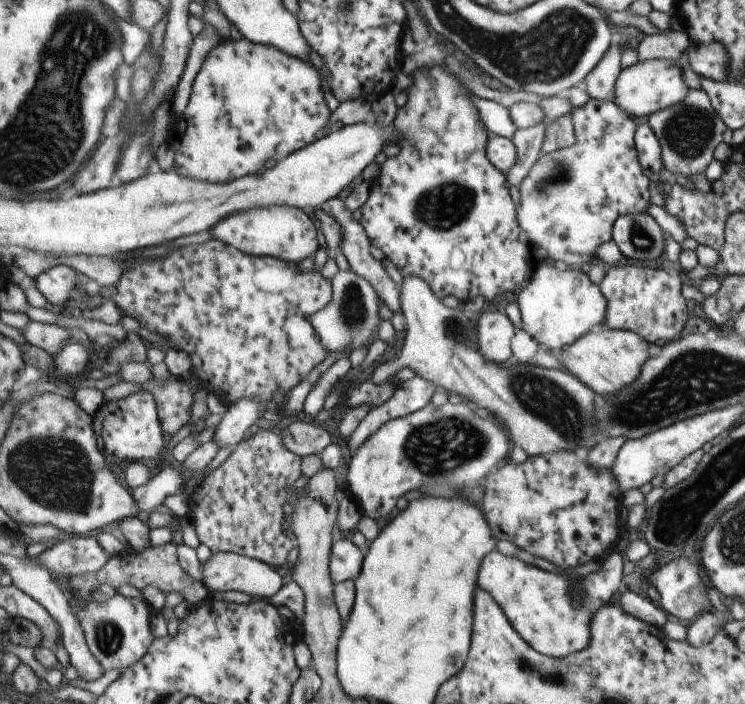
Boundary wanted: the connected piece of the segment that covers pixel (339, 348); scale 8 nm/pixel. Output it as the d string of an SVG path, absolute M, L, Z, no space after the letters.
M340 269L331 282L333 293L330 304L312 316L312 326L318 332L324 350L328 350L328 355L350 355L353 350L368 350L375 340L378 324L383 321L380 318L379 294L365 278L349 270Z

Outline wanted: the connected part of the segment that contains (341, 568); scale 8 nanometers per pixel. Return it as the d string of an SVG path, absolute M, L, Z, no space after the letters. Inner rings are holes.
M340 539L333 543L329 560L329 572L334 585L354 580L361 571L363 552L352 541Z

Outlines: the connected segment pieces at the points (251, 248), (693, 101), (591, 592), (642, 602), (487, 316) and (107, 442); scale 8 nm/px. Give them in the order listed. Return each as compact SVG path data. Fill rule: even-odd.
M270 206L270 208L256 208L240 214L232 214L216 228L212 228L214 238L238 248L246 254L256 256L274 256L286 262L299 265L304 258L310 258L318 250L318 232L312 220L292 206Z
M691 88L682 102L650 114L648 124L660 141L662 162L671 168L672 173L686 177L705 172L714 160L714 150L722 142L727 127L722 118L714 112L706 91Z
M494 550L482 558L477 588L486 590L496 599L512 628L530 648L546 656L564 657L588 648L591 620L602 605L615 598L622 576L629 570L623 554L607 553L603 561L598 572L582 577L582 580L572 580L560 573L528 566L518 557L505 556ZM574 590L582 590L578 602L572 598Z
M624 591L621 593L620 598L615 599L620 602L620 606L624 608L626 614L632 614L634 618L638 618L646 624L662 627L666 624L667 619L671 620L667 612L664 612L664 609L658 608L655 603L633 591Z
M501 310L485 312L477 322L478 350L490 362L504 362L511 357L511 340L516 334L512 321Z
M138 390L118 402L105 402L93 416L93 429L100 452L108 462L114 464L156 459L166 448L157 415L156 400L148 390Z

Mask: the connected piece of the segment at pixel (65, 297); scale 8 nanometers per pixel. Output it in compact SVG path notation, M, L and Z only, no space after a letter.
M56 265L35 277L36 288L57 309L66 307L71 302L71 291L77 288L76 270L70 266Z

